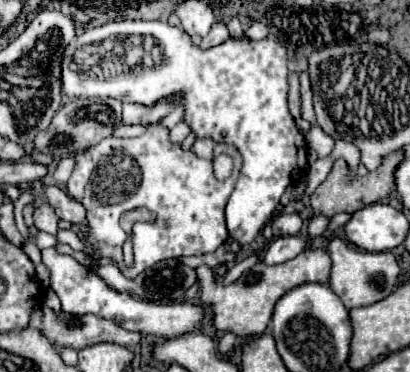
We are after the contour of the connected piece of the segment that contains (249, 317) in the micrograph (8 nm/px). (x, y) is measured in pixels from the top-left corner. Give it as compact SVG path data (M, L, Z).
M306 248L296 258L268 266L264 262L256 262L250 270L246 270L236 282L224 286L216 282L216 272L208 266L196 268L198 272L198 284L200 284L200 300L202 304L208 304L214 312L212 322L214 328L220 332L232 332L240 338L262 334L272 318L274 304L294 286L306 284L306 282L322 282L326 284L326 276L330 276L330 256L326 256L324 248Z

